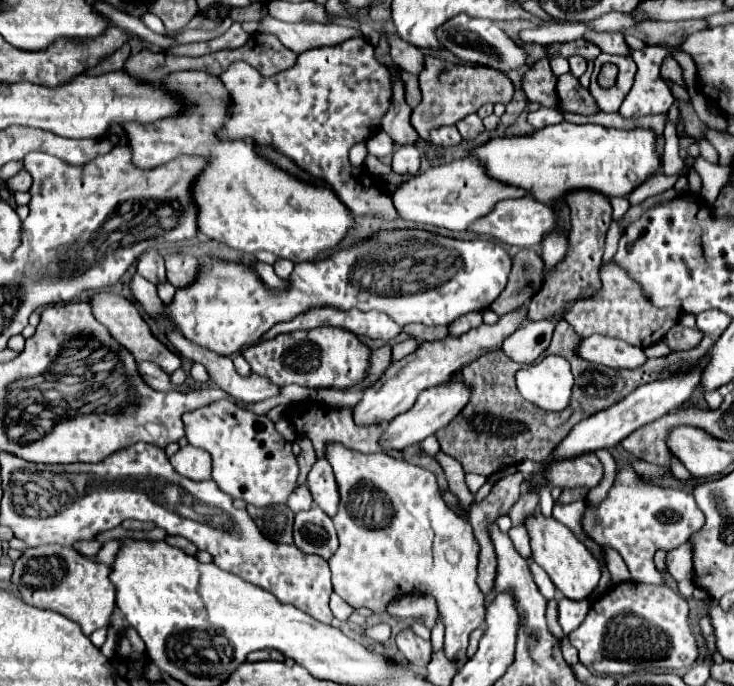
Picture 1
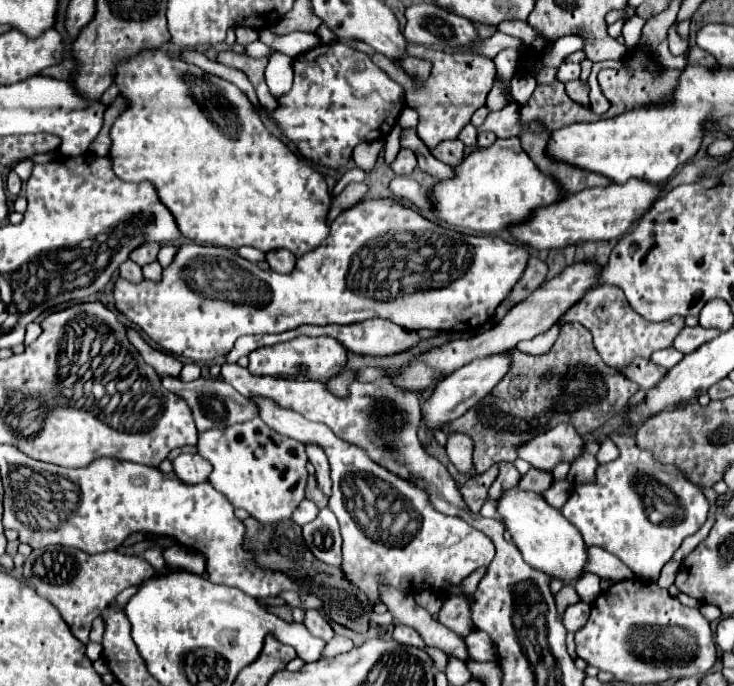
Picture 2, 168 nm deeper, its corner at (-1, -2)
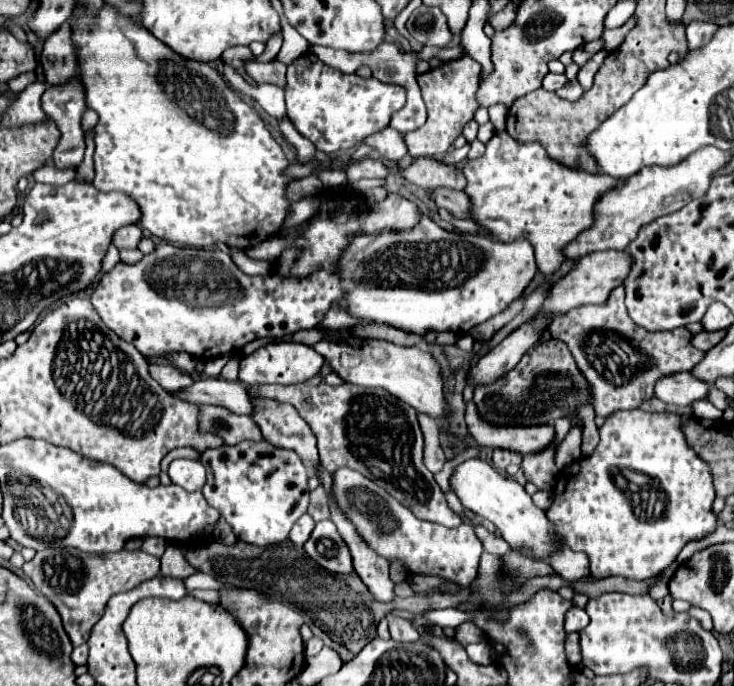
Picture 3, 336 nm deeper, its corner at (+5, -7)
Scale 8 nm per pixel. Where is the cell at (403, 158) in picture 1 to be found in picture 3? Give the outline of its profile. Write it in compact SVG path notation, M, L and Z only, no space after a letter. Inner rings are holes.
M384 128L382 132L376 132L372 138L368 136L364 142L374 146L376 152L388 162L400 162L408 154L406 144L402 140L402 134L392 130L392 128Z

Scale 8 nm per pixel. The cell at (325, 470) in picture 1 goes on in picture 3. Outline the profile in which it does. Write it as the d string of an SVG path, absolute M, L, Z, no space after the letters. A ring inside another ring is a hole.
M254 398L254 406L254 420L260 426L262 436L280 448L294 450L306 464L306 470L310 474L318 474L322 464L318 460L314 432L298 416L296 408L290 404L280 404L276 400L264 398Z

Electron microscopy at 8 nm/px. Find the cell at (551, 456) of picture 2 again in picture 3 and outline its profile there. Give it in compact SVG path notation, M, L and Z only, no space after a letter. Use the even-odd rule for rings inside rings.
M470 402L466 408L466 424L468 432L482 448L510 448L512 452L518 452L522 456L542 452L542 448L548 448L554 440L554 426L542 424L542 426L492 426L486 424L478 412L476 406Z

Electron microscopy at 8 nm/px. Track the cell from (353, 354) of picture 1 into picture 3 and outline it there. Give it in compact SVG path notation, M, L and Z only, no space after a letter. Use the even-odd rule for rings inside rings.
M278 342L278 344L266 344L258 348L254 354L244 356L240 360L240 382L252 386L252 384L302 384L310 378L314 378L324 366L322 356L298 342Z

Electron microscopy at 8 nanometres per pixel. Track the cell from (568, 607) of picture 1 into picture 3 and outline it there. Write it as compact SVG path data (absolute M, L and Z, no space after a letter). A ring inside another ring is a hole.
M572 606L570 612L566 612L566 624L564 624L564 628L566 628L568 634L570 632L580 632L582 628L588 626L588 622L590 622L590 618L588 618L586 610Z

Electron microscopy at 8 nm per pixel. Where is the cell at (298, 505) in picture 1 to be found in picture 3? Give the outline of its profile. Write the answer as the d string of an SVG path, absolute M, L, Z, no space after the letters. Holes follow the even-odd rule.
M304 514L304 516L300 516L300 518L296 520L294 528L290 530L290 540L292 540L294 544L302 546L302 544L308 540L308 536L310 536L312 530L314 530L314 520L312 520L312 516Z

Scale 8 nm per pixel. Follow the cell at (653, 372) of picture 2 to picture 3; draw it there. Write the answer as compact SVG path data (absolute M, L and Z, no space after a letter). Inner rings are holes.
M678 372L674 376L662 376L654 386L654 398L668 406L690 406L694 400L706 398L710 384L690 376L690 372Z

